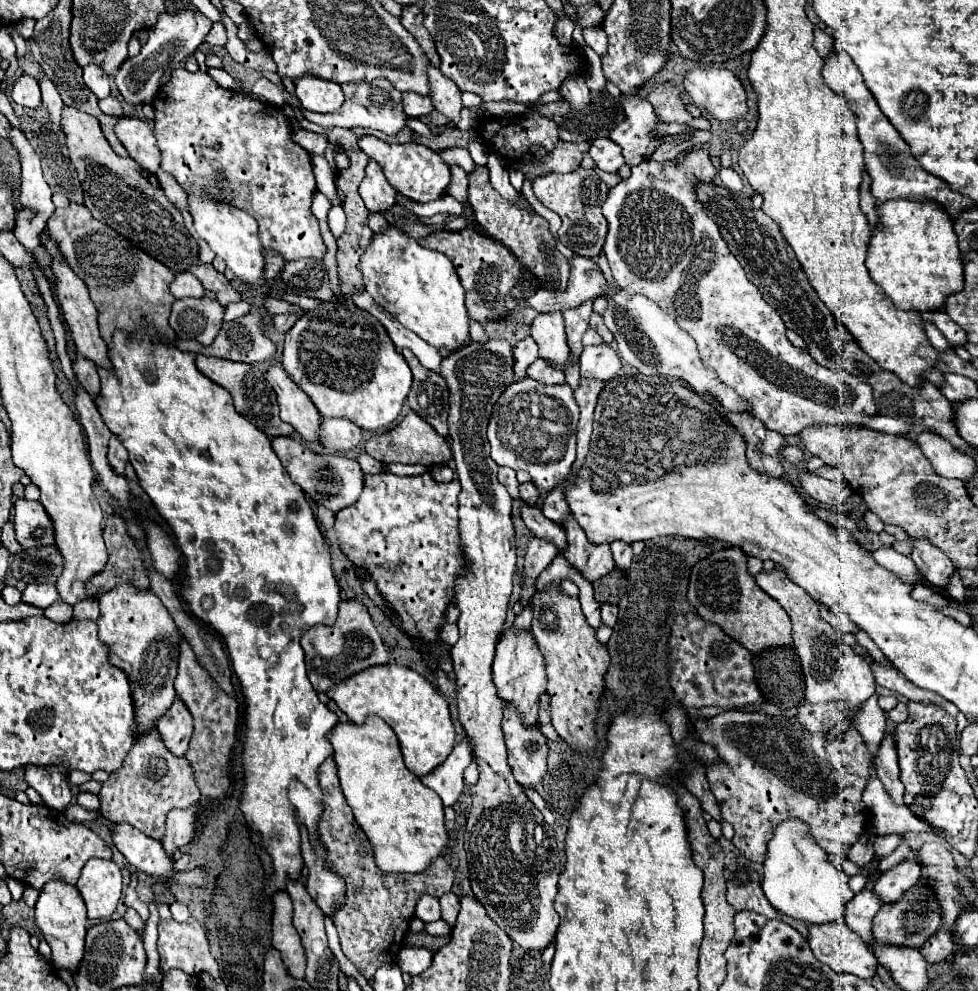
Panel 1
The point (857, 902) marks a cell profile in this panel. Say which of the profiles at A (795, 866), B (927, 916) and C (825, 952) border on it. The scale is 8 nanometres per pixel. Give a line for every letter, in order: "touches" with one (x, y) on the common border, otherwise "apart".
A: touches (845, 907)
B: touches (872, 922)
C: touches (858, 936)

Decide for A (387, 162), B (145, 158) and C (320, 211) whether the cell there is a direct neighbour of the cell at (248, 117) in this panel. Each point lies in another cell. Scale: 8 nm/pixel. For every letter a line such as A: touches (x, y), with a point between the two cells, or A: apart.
A: apart
B: touches (158, 146)
C: touches (311, 207)

